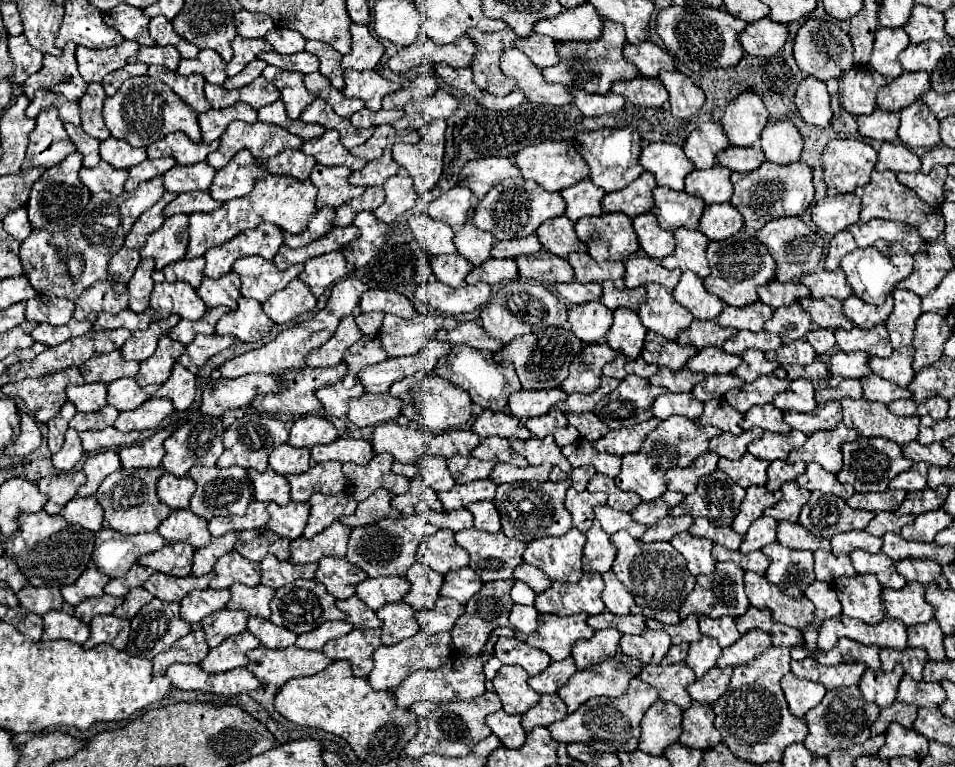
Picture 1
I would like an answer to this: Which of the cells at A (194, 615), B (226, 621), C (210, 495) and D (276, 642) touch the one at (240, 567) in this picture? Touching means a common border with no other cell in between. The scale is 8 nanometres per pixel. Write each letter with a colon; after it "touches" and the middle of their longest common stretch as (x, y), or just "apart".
A: touches (218, 589)
B: apart
C: apart
D: apart

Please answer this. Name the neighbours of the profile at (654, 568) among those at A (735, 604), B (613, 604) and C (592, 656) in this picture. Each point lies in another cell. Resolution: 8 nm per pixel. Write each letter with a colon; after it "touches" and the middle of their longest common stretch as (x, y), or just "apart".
A: touches (687, 593)
B: touches (624, 585)
C: apart

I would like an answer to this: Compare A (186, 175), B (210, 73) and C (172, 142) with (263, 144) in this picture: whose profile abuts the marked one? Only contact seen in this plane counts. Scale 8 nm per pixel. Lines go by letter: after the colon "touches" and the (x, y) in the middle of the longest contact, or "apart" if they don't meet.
A: touches (211, 165)
B: apart
C: touches (213, 151)

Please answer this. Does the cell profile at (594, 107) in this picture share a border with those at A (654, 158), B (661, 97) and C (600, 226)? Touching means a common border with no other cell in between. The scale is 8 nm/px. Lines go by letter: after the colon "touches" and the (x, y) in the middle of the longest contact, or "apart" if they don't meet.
A: apart
B: touches (620, 94)
C: apart

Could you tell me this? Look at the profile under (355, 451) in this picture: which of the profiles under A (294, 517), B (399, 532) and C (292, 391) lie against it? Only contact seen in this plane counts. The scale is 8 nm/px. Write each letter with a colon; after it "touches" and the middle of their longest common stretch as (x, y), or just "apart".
A: apart
B: apart
C: apart

